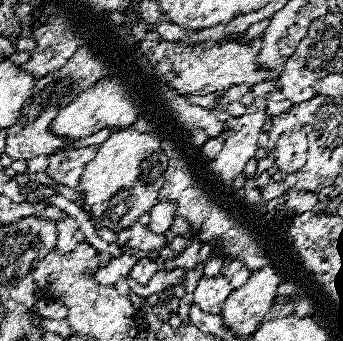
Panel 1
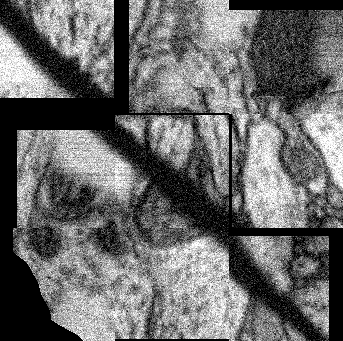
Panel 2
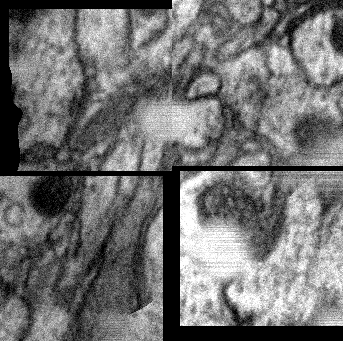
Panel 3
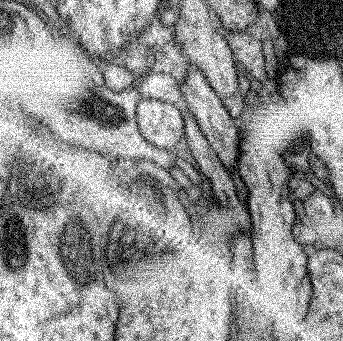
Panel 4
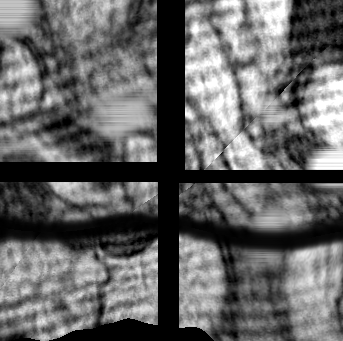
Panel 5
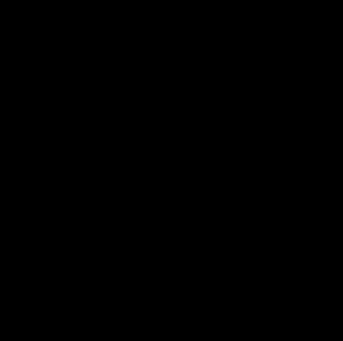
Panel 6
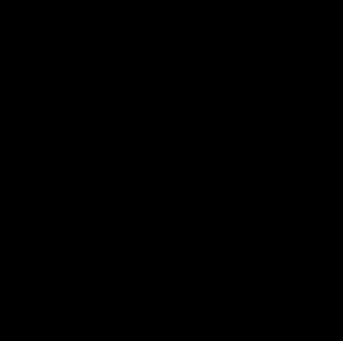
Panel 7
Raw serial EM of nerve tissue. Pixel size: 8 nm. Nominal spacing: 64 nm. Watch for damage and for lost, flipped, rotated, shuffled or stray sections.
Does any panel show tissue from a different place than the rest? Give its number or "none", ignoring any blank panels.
1

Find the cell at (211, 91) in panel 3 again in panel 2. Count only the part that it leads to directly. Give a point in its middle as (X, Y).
(188, 98)

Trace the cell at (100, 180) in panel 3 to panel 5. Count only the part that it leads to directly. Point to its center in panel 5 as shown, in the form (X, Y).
(248, 165)

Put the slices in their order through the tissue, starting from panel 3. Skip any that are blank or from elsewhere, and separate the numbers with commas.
3, 5, 4, 2

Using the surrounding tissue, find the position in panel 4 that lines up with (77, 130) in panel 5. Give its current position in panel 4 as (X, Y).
(88, 96)

